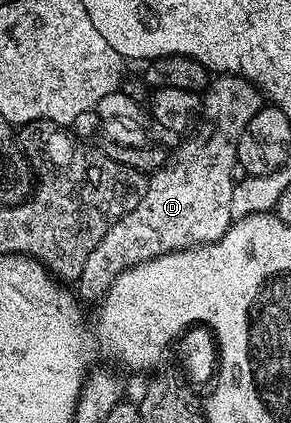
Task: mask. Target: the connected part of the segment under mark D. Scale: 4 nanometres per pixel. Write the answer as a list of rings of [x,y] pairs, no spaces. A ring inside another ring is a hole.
[[[219,75],[208,84],[201,97],[201,120],[194,132],[186,138],[188,141],[176,153],[170,154],[167,164],[148,176],[147,190],[141,203],[137,203],[137,207],[133,207],[129,215],[113,223],[113,227],[105,231],[101,243],[97,243],[93,251],[89,251],[89,259],[85,259],[85,267],[77,282],[80,298],[101,299],[106,295],[107,288],[117,279],[117,275],[121,275],[131,266],[171,253],[174,249],[194,249],[196,245],[208,245],[210,241],[216,241],[221,239],[221,235],[225,235],[233,220],[231,204],[233,187],[237,180],[239,137],[245,131],[249,119],[253,119],[253,115],[258,109],[264,108],[264,105],[264,94],[244,77]]]

